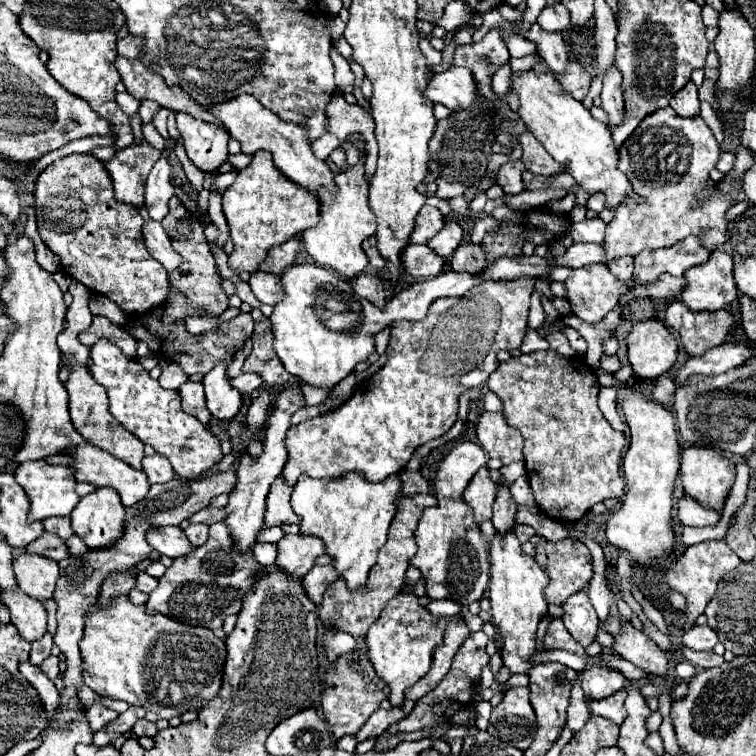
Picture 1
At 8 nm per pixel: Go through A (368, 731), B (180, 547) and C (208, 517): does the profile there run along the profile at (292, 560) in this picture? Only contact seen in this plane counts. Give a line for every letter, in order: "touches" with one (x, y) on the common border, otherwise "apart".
A: apart
B: apart
C: apart

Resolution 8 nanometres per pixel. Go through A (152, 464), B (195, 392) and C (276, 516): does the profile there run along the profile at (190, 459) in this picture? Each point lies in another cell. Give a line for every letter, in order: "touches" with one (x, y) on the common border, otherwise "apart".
A: touches (168, 461)
B: touches (189, 413)
C: apart

